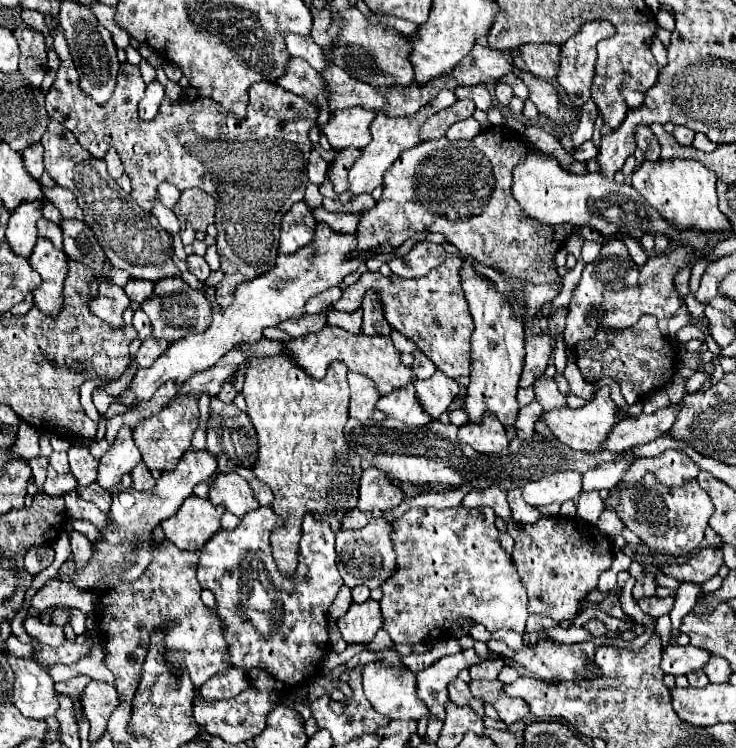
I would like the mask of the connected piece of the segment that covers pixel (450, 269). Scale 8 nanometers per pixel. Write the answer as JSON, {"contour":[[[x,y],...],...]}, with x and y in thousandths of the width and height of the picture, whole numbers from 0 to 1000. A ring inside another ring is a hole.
{"contour":[[[609,342],[595,358],[584,361],[573,372],[543,372],[538,366],[522,372],[516,364],[495,364],[489,374],[465,388],[462,401],[451,406],[454,414],[481,417],[489,412],[495,390],[508,385],[522,401],[522,417],[527,433],[557,452],[573,473],[579,473],[595,495],[611,505],[639,503],[639,449],[644,441],[636,404],[628,390],[625,366],[628,345]]]}

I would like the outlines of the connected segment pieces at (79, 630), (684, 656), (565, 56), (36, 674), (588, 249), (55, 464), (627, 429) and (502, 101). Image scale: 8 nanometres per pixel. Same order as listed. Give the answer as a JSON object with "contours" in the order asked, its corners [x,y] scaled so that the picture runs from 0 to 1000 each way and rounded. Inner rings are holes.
{"contours":[[[[95,813],[95,836],[105,849],[111,849],[117,844],[115,830],[118,821],[106,813]]],[[[910,861],[908,866],[902,866],[899,872],[899,885],[897,893],[902,901],[935,901],[940,896],[957,893],[957,888],[962,885],[965,872],[957,872],[954,866],[946,864],[924,864],[924,861]]],[[[804,27],[796,29],[793,37],[777,48],[774,53],[769,53],[769,59],[761,64],[761,83],[758,83],[758,96],[755,96],[755,107],[758,112],[766,118],[766,123],[774,131],[774,139],[780,144],[791,144],[793,136],[802,134],[802,115],[804,115],[804,104],[807,104],[807,86],[810,86],[810,59],[821,51],[832,51],[837,45],[834,32],[829,32],[826,27]]],[[[16,874],[11,877],[11,885],[22,904],[16,941],[33,957],[46,963],[73,957],[79,949],[79,933],[73,925],[73,912],[63,896],[41,880],[22,880]]],[[[796,321],[796,324],[793,324],[793,332],[791,332],[791,348],[793,348],[796,353],[802,353],[804,348],[810,348],[810,345],[813,345],[815,332],[818,332],[818,326],[810,326],[810,324]]],[[[71,604],[68,610],[68,623],[79,631],[79,634],[92,634],[95,623],[92,623],[92,610],[90,604]]],[[[924,540],[905,543],[889,553],[870,553],[864,559],[851,559],[840,564],[829,575],[821,591],[821,602],[845,607],[851,599],[861,599],[867,594],[878,594],[880,588],[897,586],[899,580],[908,578],[908,572],[913,572],[921,548],[924,548]]],[[[677,112],[674,120],[671,120],[671,128],[674,128],[674,136],[677,136],[682,144],[688,144],[698,126],[696,126],[696,118],[690,118],[690,115],[685,115],[685,112]]]]}

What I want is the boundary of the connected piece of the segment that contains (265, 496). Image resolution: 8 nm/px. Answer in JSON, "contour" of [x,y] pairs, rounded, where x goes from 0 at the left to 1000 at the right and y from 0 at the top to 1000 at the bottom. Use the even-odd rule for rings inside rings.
{"contour":[[[342,639],[337,647],[340,647],[340,652],[342,652],[342,658],[345,658],[348,668],[353,671],[353,676],[367,676],[367,674],[370,674],[372,663],[370,663],[367,652],[364,652],[364,650],[361,650],[356,642],[351,642],[351,639]]]}

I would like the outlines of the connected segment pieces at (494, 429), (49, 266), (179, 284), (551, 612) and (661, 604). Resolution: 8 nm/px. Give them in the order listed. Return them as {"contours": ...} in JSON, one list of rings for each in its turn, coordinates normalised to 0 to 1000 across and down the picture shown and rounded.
{"contours":[[[[660,553],[652,567],[633,567],[622,578],[625,591],[639,594],[652,607],[679,607],[690,599],[690,586],[685,570]]],[[[52,318],[52,326],[46,332],[46,340],[41,342],[41,356],[54,366],[57,382],[43,390],[46,406],[63,420],[63,422],[79,422],[84,414],[84,388],[87,374],[92,369],[92,345],[84,334],[73,332],[68,321]]],[[[231,369],[231,372],[220,372],[212,377],[209,382],[209,396],[207,401],[198,401],[193,406],[193,414],[204,422],[209,444],[207,449],[212,452],[223,452],[228,457],[245,455],[261,444],[277,444],[283,439],[283,433],[288,430],[288,412],[280,401],[280,396],[272,388],[258,385],[247,372],[242,369]]],[[[739,690],[728,701],[690,695],[688,703],[701,725],[696,746],[717,789],[717,816],[726,821],[742,821],[755,832],[777,826],[791,799],[807,789],[813,770],[832,757],[829,722],[788,693]]],[[[883,797],[883,799],[872,799],[867,802],[867,810],[883,821],[886,826],[897,826],[902,821],[910,821],[916,813],[916,799],[894,799],[894,797]]]]}

